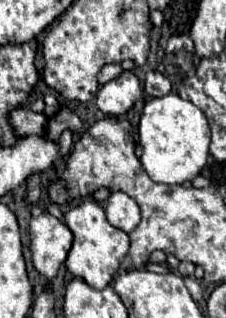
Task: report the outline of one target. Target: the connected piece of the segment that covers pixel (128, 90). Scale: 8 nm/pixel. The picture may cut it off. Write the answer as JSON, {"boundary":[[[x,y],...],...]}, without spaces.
{"boundary":[[[122,72],[116,80],[104,84],[98,92],[98,108],[106,116],[126,114],[142,96],[142,88],[134,72]]]}

